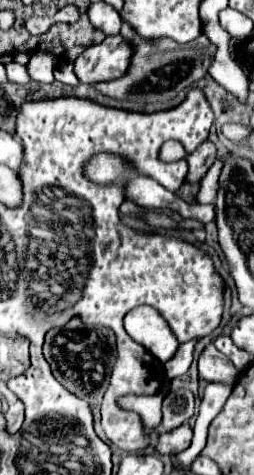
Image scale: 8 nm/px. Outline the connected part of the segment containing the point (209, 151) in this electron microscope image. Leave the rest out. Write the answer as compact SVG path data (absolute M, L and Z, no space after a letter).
M205 140L193 154L187 156L187 162L189 162L189 174L187 174L187 180L189 182L197 182L201 180L207 170L213 166L217 158L217 148L211 140Z

